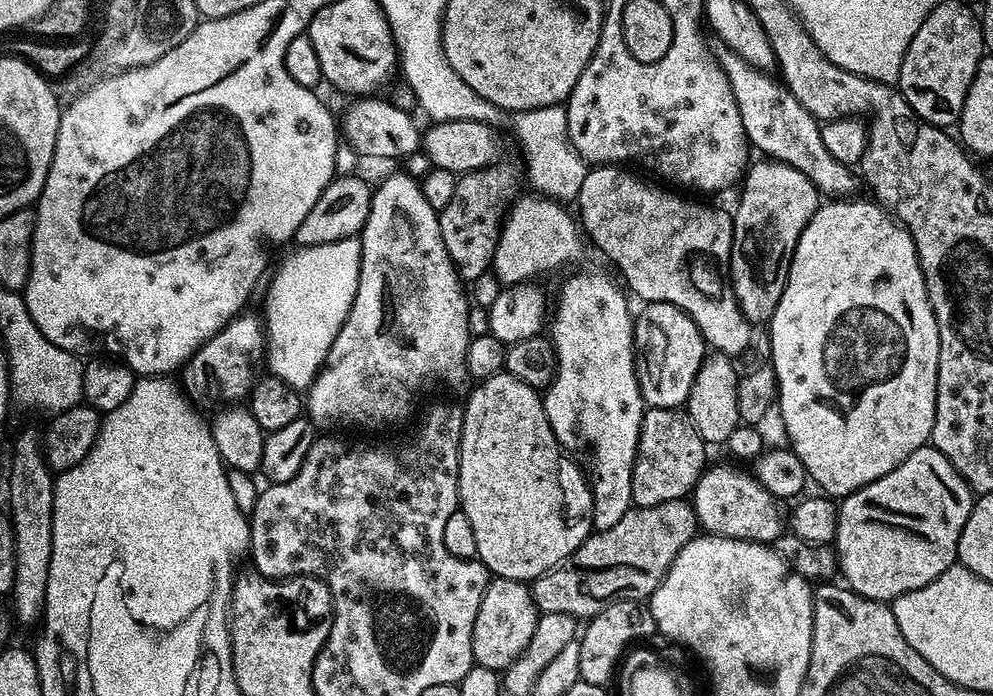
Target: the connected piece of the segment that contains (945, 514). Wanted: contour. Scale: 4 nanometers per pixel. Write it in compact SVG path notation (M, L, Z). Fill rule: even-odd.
M925 446L914 450L914 454L910 454L910 458L906 458L906 462L902 462L894 470L890 470L890 474L886 474L882 478L878 478L874 482L870 482L865 488L860 488L857 492L852 492L848 496L843 497L839 501L837 518L836 535L834 539L834 551L838 557L838 568L846 579L847 587L851 588L860 596L866 597L868 600L883 600L891 602L897 596L906 594L910 590L918 590L922 586L926 586L934 578L938 578L938 574L942 574L947 568L957 563L958 557L956 547L958 540L962 534L962 526L966 526L966 518L970 518L970 510L974 503L974 493L968 484L960 476L960 471L954 467L948 459L939 452L938 449L931 446Z

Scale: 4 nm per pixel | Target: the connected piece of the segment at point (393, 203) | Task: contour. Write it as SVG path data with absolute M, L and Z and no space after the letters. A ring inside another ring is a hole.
M404 170L396 172L393 176L386 177L380 185L375 185L374 191L371 193L372 205L369 216L365 220L363 231L359 233L360 277L358 278L358 290L354 294L354 302L350 306L346 322L338 330L338 334L326 354L324 364L316 374L316 380L306 392L306 412L313 421L341 420L344 424L376 424L379 420L396 420L399 416L407 414L408 403L412 400L412 392L418 391L423 384L428 384L431 380L438 379L439 376L448 376L451 372L461 371L464 368L470 339L470 331L468 332L470 296L456 272L454 262L448 252L432 252L432 248L408 248L408 232L404 232L404 236L400 236L400 232L396 232L396 228L416 228L416 232L420 232L420 228L428 228L428 220L432 220L433 214L437 213L428 202L427 204L404 204L404 184L408 184L408 175L409 173Z

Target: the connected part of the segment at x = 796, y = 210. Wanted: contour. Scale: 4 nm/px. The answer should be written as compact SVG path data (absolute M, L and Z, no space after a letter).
M760 158L754 164L743 177L744 189L732 216L730 285L735 303L748 321L768 322L782 298L798 238L820 207L822 196L811 179L792 165L773 158Z

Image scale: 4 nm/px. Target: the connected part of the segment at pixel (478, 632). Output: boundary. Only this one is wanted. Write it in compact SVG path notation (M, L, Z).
M495 577L489 581L475 616L472 634L473 661L480 666L500 672L524 652L536 629L540 612L533 602L527 583Z

